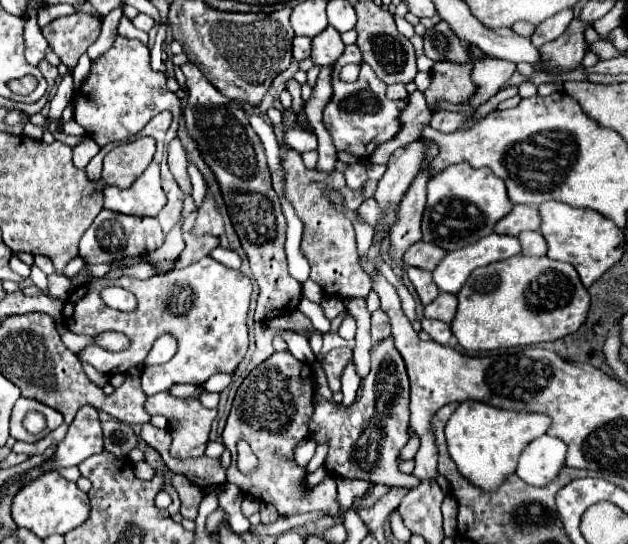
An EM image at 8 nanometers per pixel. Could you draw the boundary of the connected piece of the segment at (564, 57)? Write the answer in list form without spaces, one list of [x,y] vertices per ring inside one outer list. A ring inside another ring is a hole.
[[[574,17],[570,27],[566,29],[566,33],[562,33],[562,37],[558,37],[556,41],[540,47],[540,53],[544,57],[548,57],[548,61],[544,63],[546,69],[570,71],[570,69],[578,67],[582,57],[586,55],[584,33],[586,33],[588,27],[592,27],[592,23],[586,23],[580,17]]]

